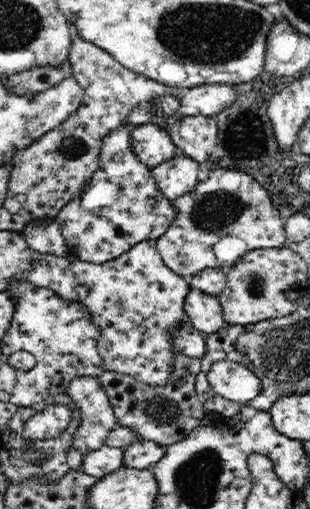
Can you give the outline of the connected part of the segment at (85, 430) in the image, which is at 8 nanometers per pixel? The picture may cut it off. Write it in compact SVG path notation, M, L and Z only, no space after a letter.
M77 377L65 393L80 411L80 426L72 436L70 448L78 449L84 456L105 444L108 433L117 427L117 420L98 377Z

